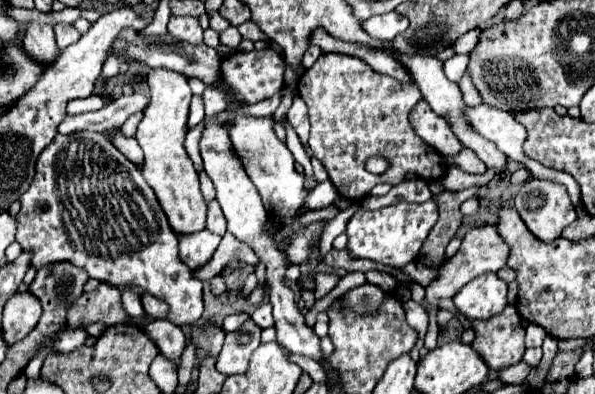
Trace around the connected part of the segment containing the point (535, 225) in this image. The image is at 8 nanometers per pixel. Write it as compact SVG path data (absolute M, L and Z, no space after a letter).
M531 178L529 182L525 182L517 190L517 194L513 198L513 206L519 212L525 226L543 242L551 242L551 240L559 238L563 228L567 228L577 218L575 208L571 204L569 196L567 196L567 190L561 184L555 184L555 182L549 182L549 180Z

